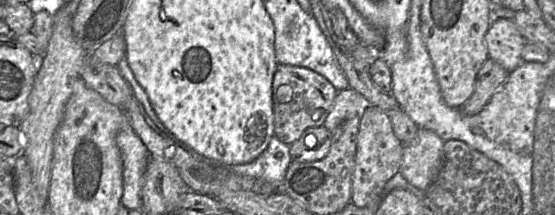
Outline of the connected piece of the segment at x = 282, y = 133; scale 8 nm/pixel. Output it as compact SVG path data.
M278 64L272 82L274 136L291 145L306 129L322 126L337 92L325 77L309 68Z

